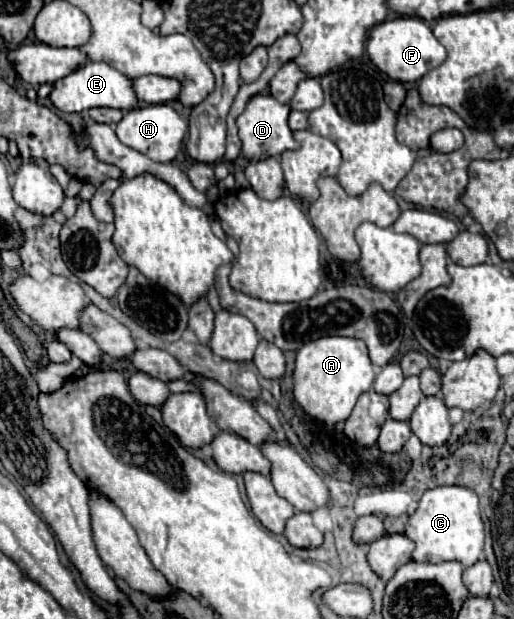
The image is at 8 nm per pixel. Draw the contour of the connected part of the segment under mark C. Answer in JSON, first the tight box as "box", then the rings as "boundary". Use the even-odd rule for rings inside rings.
{"box":[405,487,483,567],"boundary":[[[435,487],[423,493],[417,511],[409,517],[405,535],[415,543],[413,559],[419,563],[459,561],[471,567],[483,553],[483,521],[479,513],[479,499],[467,487]]]}

